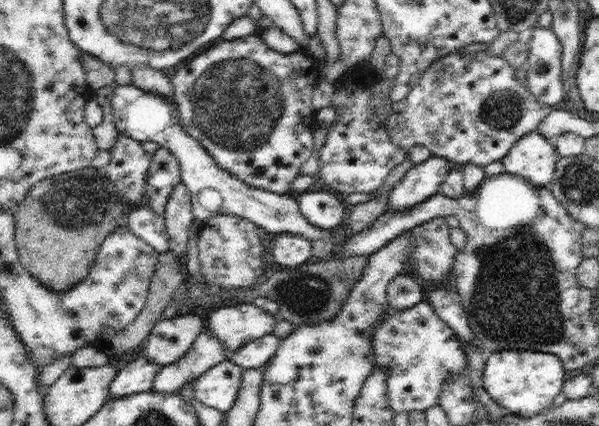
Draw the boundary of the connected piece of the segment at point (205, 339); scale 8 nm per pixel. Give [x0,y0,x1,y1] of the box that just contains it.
[151,328,224,394]

